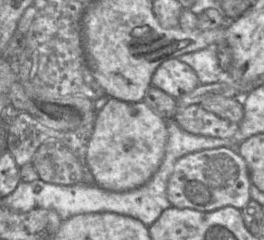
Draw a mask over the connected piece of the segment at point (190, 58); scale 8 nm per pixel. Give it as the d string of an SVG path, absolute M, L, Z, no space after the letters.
M209 46L177 58L194 69L202 85L231 81L230 75L220 68L215 46Z

